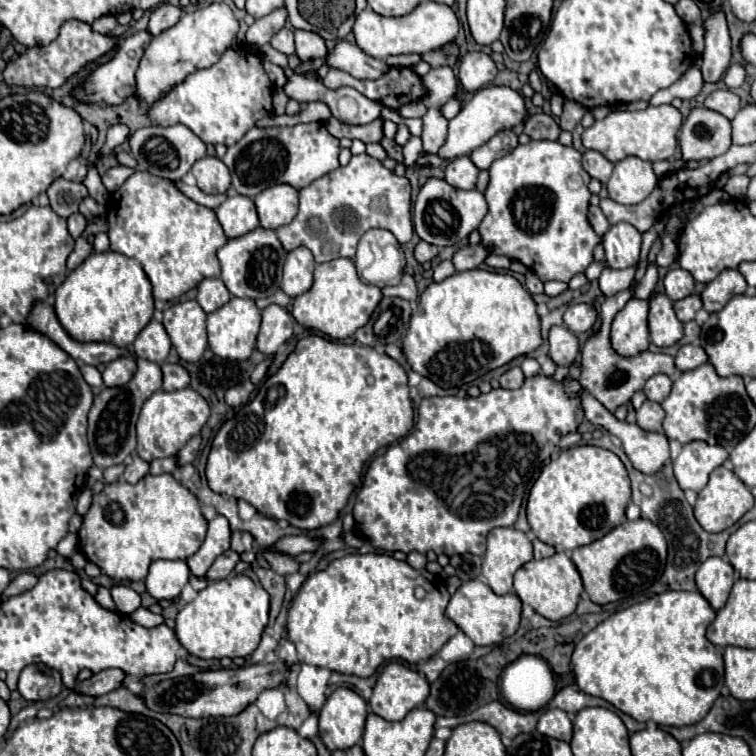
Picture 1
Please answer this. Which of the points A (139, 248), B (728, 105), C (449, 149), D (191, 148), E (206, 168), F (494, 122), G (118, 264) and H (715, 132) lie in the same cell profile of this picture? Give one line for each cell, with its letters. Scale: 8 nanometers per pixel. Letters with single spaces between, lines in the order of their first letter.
A
B
C F
D
E
G
H

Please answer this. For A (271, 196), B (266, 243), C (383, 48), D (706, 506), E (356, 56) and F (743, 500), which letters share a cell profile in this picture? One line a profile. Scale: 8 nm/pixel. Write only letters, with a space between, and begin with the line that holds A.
A
B
C
D F
E

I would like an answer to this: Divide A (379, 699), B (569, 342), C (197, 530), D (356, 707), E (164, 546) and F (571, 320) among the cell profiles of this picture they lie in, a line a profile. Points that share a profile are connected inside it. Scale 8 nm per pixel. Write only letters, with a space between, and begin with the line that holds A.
A
B
C E
D
F

